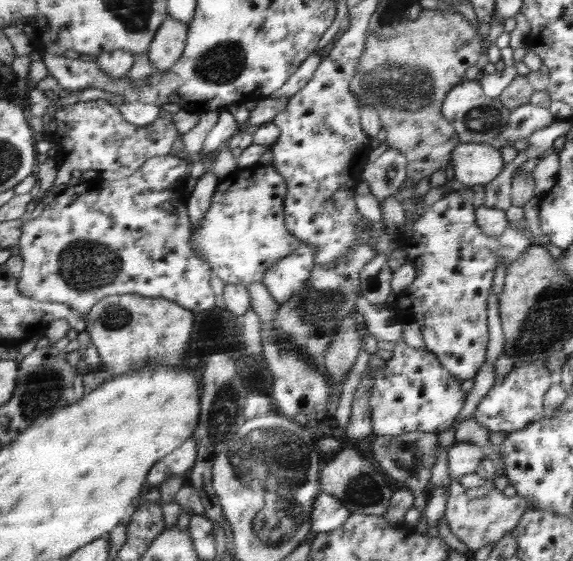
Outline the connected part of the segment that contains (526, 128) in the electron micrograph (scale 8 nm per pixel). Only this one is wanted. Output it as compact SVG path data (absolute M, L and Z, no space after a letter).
M529 103L511 111L510 124L505 132L498 136L497 140L490 142L490 145L497 147L498 150L502 150L504 146L512 146L518 140L528 141L530 134L534 134L542 126L548 126L557 118L549 109Z

